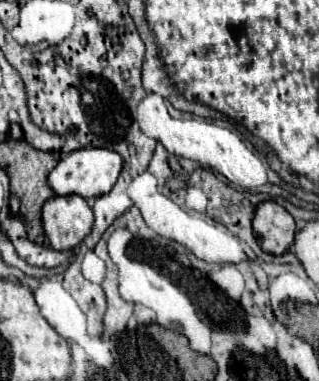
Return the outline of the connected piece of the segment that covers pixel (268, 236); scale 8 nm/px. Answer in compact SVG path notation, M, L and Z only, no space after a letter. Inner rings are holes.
M265 201L255 209L253 231L265 253L283 255L295 239L297 225L279 203Z

